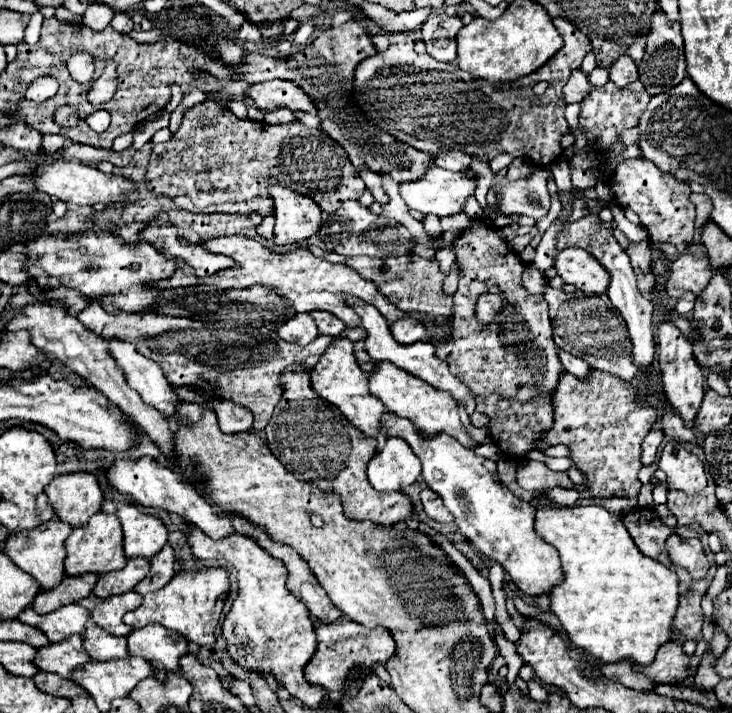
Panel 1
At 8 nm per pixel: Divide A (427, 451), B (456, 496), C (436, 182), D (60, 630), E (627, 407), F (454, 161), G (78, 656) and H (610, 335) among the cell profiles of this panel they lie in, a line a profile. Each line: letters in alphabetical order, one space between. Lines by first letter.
A B
C
D
E
F
G
H

